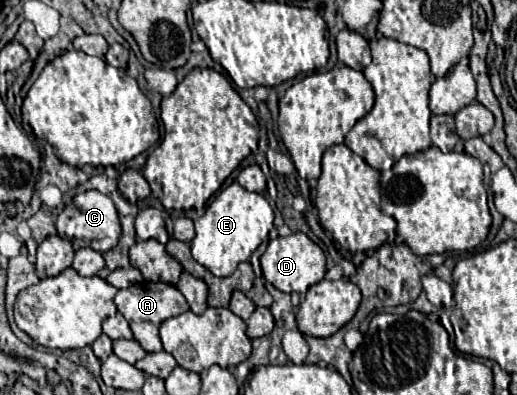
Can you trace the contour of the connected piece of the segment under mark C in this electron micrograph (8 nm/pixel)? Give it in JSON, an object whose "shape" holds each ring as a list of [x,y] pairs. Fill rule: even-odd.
{"shape":[[[86,191],[86,193],[76,195],[72,199],[72,203],[68,207],[64,207],[64,211],[58,215],[56,229],[58,229],[60,237],[72,241],[74,249],[90,247],[90,249],[96,249],[98,253],[110,251],[118,243],[120,233],[122,233],[120,219],[118,219],[112,199],[100,191]]]}

